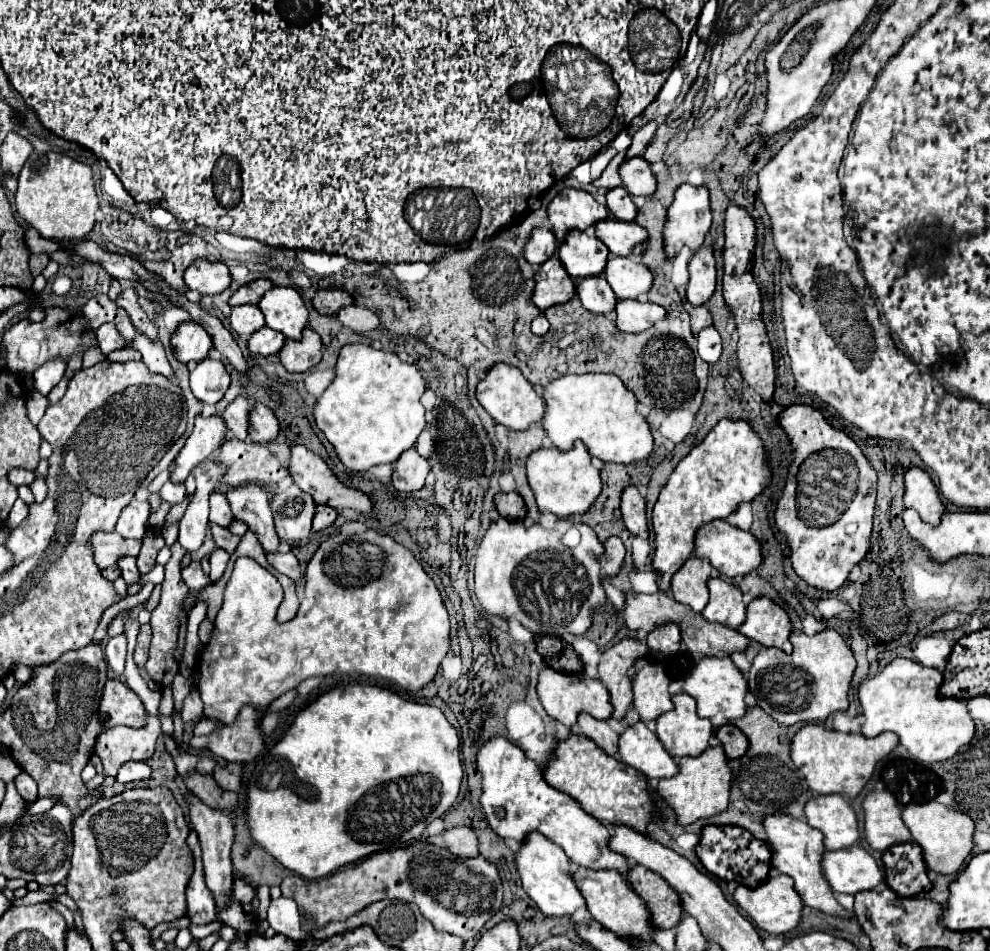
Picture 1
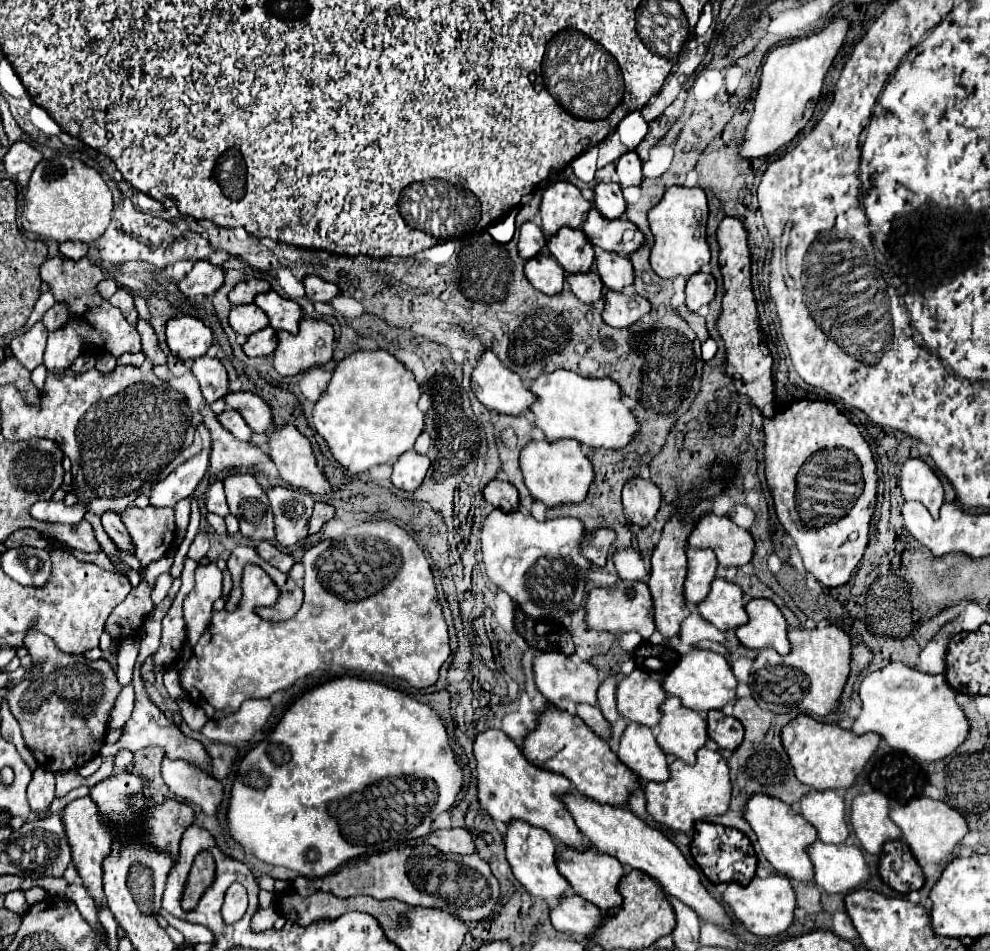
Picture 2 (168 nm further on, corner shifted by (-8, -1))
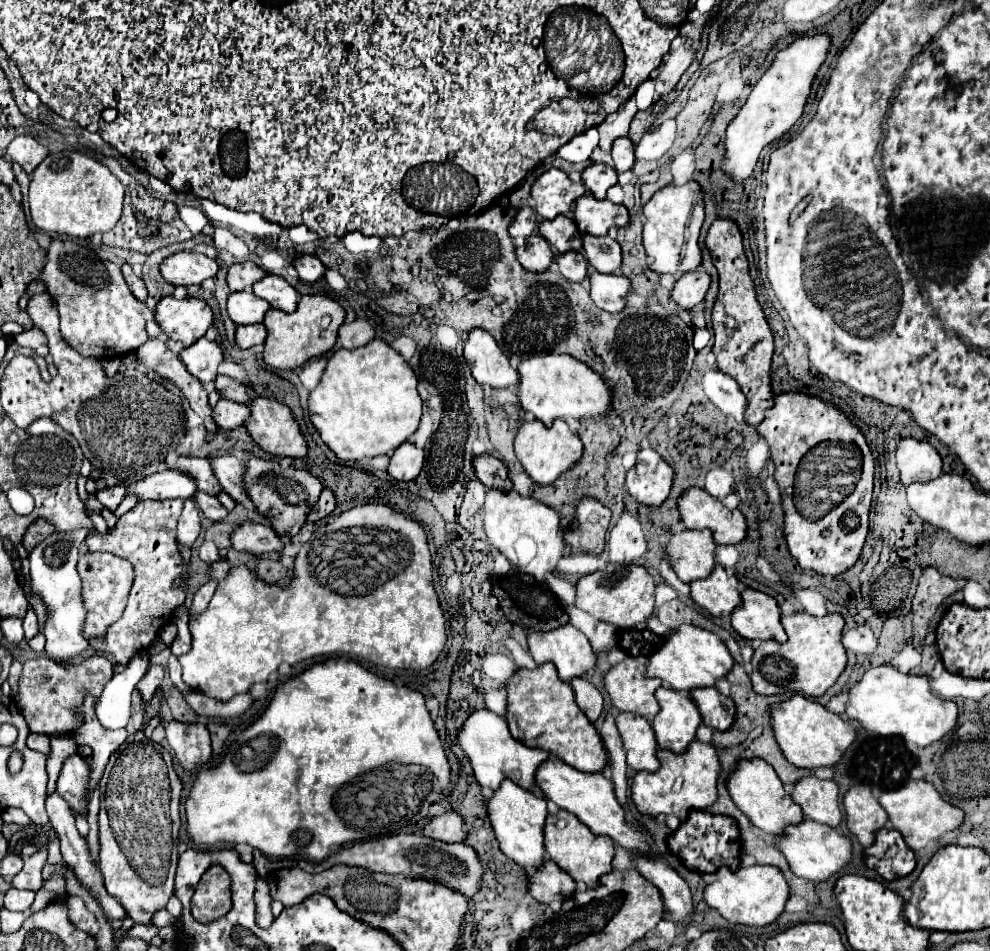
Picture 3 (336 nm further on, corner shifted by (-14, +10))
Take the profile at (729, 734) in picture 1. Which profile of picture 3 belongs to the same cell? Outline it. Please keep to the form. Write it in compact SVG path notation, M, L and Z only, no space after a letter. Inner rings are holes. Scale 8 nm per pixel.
M696 688L690 698L696 702L702 722L714 730L726 732L732 726L732 720L736 720L736 706L732 698L720 694L716 688Z

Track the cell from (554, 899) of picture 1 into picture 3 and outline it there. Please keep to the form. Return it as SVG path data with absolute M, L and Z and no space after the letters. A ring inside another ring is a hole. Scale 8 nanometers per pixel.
M504 780L502 786L488 800L488 814L494 826L500 850L522 868L538 870L546 862L544 854L544 822L548 816L546 800L534 792L518 788L514 782Z

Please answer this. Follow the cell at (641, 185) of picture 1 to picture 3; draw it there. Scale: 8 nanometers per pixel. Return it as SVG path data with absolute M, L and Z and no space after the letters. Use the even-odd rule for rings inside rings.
M616 138L612 144L612 158L616 172L632 170L636 156L634 156L634 144L630 138Z

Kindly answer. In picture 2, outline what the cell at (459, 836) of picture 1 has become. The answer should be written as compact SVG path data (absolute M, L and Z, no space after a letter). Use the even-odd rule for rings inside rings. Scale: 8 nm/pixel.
M446 829L446 831L432 831L428 835L428 843L442 853L460 853L470 855L474 853L472 835L466 829Z

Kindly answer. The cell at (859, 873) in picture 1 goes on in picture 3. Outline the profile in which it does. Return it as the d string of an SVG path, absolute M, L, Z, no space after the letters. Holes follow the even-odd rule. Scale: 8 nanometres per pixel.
M802 820L796 826L788 826L784 836L778 838L778 850L786 856L792 872L800 878L812 880L812 882L824 882L830 876L838 874L842 868L850 864L852 858L852 840L834 828L814 822L814 820Z

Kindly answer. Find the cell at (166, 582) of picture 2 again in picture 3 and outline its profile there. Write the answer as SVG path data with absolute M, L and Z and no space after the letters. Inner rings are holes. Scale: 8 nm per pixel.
M188 498L184 502L184 510L178 520L178 544L192 546L198 534L200 534L200 514L198 514L194 498Z

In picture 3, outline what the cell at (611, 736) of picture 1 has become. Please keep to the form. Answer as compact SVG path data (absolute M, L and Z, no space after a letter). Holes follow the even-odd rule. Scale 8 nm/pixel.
M574 678L570 682L570 686L572 686L574 694L576 694L576 702L580 704L580 708L588 716L588 720L590 722L596 722L600 718L602 706L604 706L602 694L586 678Z

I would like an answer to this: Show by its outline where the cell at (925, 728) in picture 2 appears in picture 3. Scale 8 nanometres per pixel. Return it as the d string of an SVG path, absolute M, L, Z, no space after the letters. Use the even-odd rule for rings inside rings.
M894 666L870 668L856 686L850 688L846 716L862 728L882 736L900 736L916 746L930 746L946 736L958 722L958 706L952 700L942 700L932 692L928 676L902 674Z

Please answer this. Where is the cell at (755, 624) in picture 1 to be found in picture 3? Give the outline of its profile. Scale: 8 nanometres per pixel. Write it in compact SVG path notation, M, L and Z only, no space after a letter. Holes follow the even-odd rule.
M746 588L742 592L742 606L732 614L732 626L742 638L748 640L774 638L778 642L784 642L788 636L780 618L780 606L772 596Z

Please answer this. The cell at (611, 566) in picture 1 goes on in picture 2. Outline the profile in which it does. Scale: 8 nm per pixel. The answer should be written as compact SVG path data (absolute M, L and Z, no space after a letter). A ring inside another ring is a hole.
M600 527L596 531L590 531L584 535L582 539L582 555L596 567L604 567L606 565L606 555L608 555L608 547L614 543L616 533L612 529Z

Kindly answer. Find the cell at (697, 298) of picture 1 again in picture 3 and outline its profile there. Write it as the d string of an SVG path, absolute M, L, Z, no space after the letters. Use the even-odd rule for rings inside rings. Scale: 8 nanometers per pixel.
M698 268L696 272L686 272L684 276L680 276L680 280L674 286L672 298L678 306L690 310L704 300L708 288L710 288L710 274L704 268Z

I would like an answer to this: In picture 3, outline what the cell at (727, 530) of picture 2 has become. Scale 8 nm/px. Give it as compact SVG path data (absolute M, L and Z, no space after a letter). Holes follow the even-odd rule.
M688 488L678 500L682 522L690 530L712 530L716 544L740 544L748 536L748 524L742 512L728 510L718 498L702 488Z

